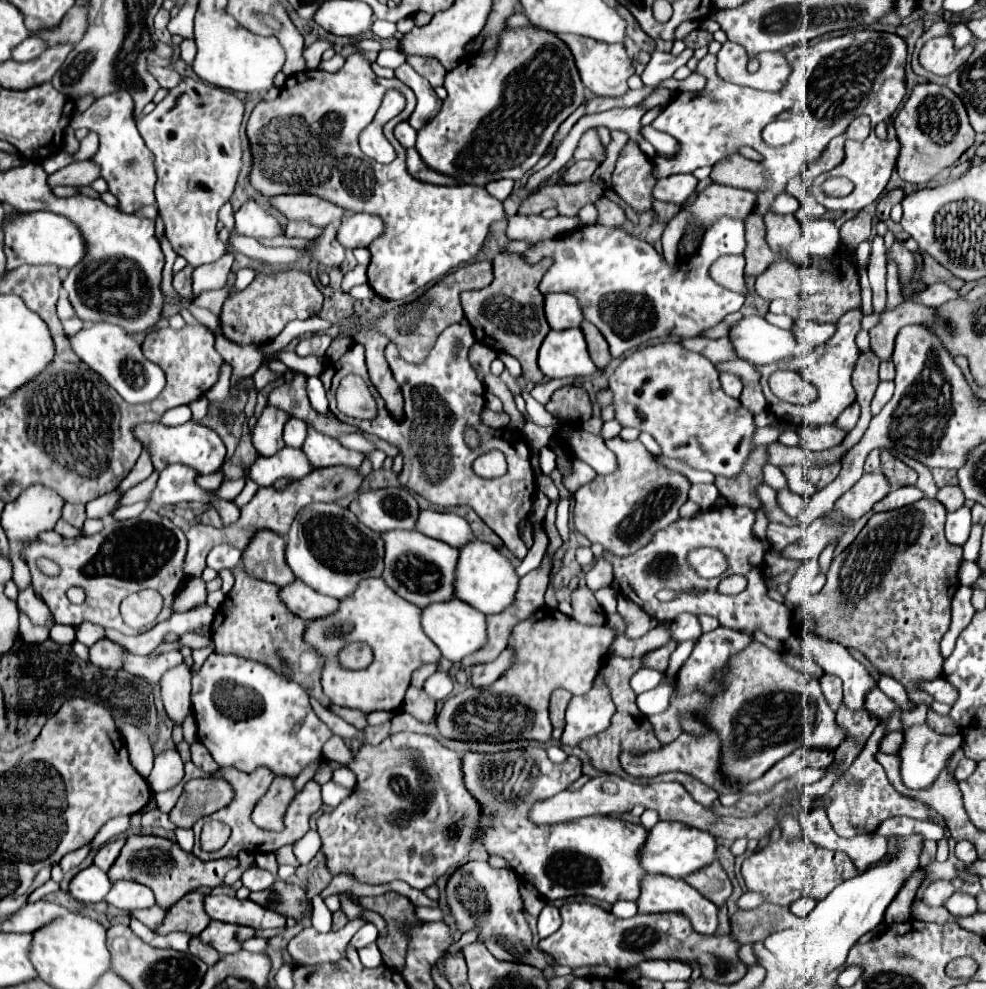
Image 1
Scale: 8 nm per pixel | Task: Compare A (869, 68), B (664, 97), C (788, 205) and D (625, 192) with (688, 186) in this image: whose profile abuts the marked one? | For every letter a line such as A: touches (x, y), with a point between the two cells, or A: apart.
A: touches (674, 174)
B: apart
C: apart
D: touches (652, 190)

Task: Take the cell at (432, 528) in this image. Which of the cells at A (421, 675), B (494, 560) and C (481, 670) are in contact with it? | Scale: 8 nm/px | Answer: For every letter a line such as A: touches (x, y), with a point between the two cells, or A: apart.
A: apart
B: touches (466, 544)
C: apart

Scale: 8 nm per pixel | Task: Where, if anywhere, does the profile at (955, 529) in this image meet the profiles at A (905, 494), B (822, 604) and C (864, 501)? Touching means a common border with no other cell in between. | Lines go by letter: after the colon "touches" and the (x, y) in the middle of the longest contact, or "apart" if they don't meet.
A: apart
B: touches (946, 536)
C: apart

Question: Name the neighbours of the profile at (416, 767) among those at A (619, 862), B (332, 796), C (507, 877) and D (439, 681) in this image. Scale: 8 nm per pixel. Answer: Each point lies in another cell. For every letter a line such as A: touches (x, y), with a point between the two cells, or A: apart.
A: touches (476, 798)
B: touches (344, 800)
C: touches (461, 865)
D: apart

